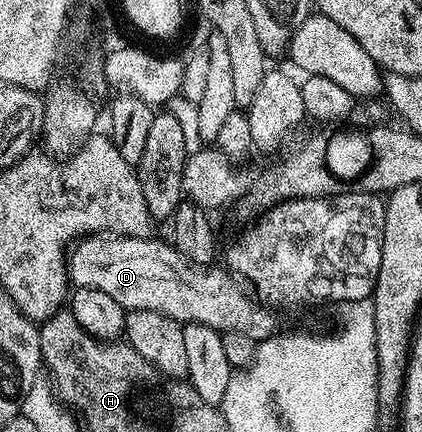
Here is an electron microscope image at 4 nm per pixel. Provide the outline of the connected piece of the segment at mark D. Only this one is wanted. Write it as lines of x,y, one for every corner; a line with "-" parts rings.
85,236
67,255
68,281
73,287
98,288
98,292
107,292
122,304
125,312
162,312
162,316
170,316
170,320
181,324
204,324
229,335
245,334
255,340
271,338
277,333
276,318
272,315
275,313
253,300
249,291
227,269
191,265
176,251
175,245
159,242
158,238

